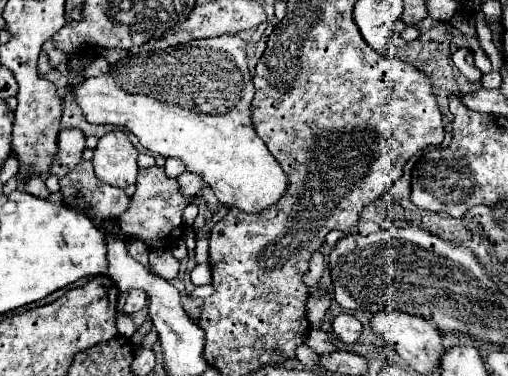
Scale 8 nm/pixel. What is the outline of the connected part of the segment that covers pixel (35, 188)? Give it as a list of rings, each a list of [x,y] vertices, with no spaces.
[[[27,178],[27,182],[21,182],[23,184],[23,190],[37,196],[37,198],[47,198],[49,196],[49,190],[43,182],[43,178]]]

